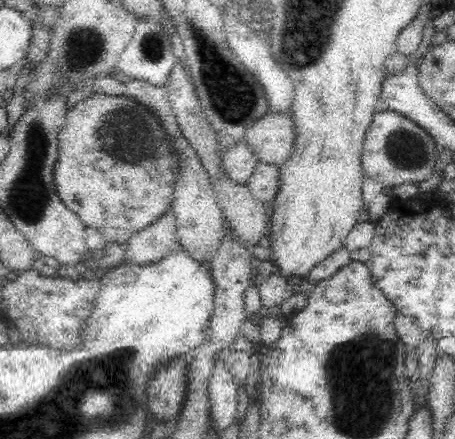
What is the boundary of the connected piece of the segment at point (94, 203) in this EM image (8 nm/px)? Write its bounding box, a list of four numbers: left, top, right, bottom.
[52,93,181,246]

